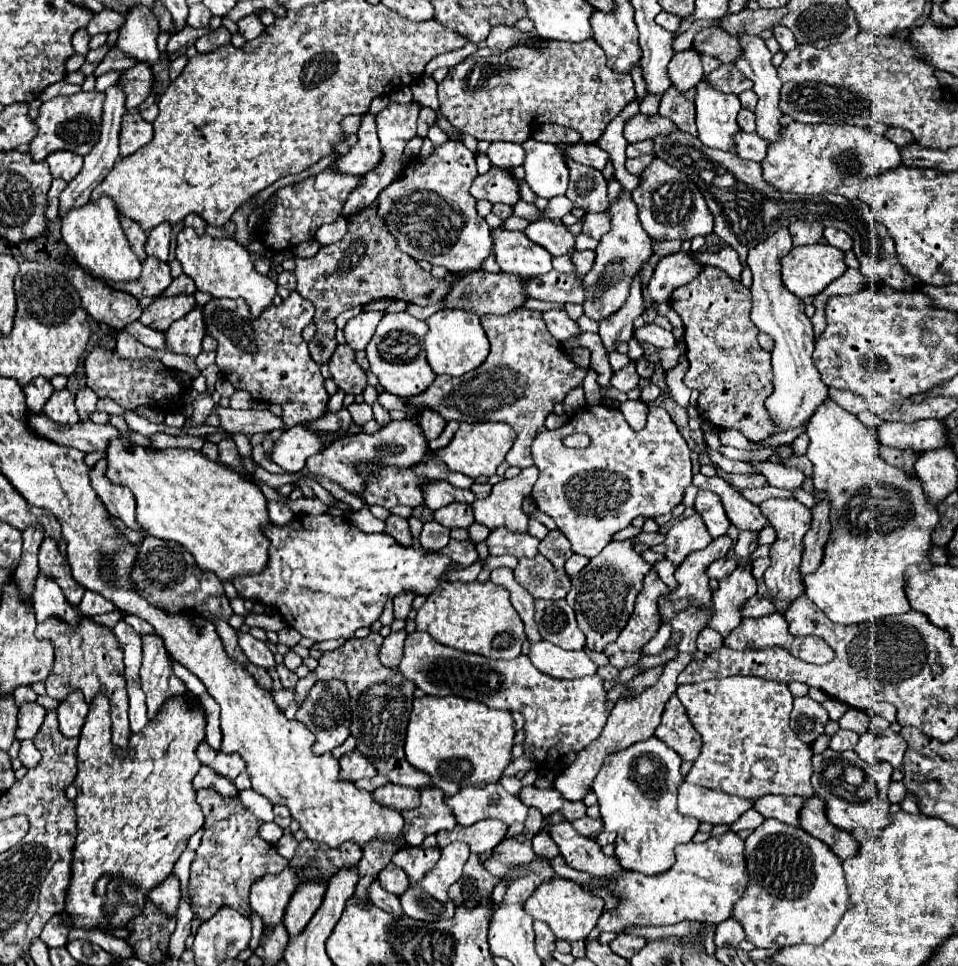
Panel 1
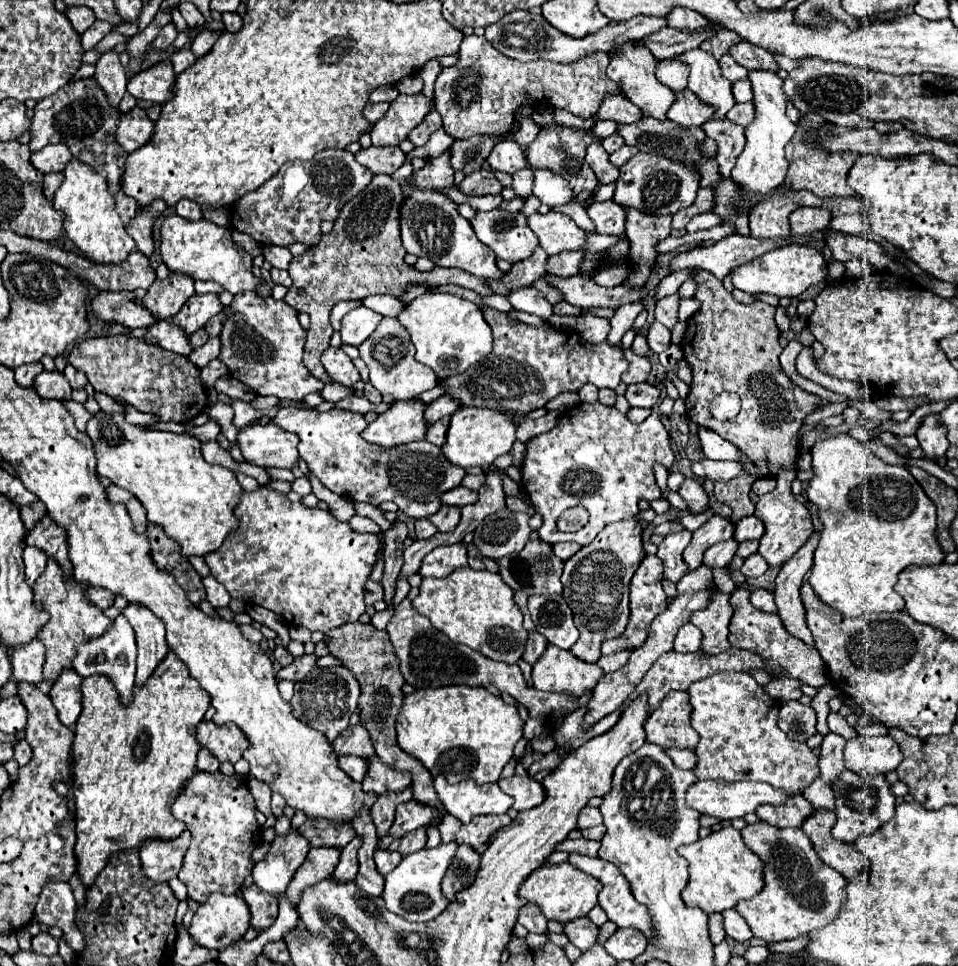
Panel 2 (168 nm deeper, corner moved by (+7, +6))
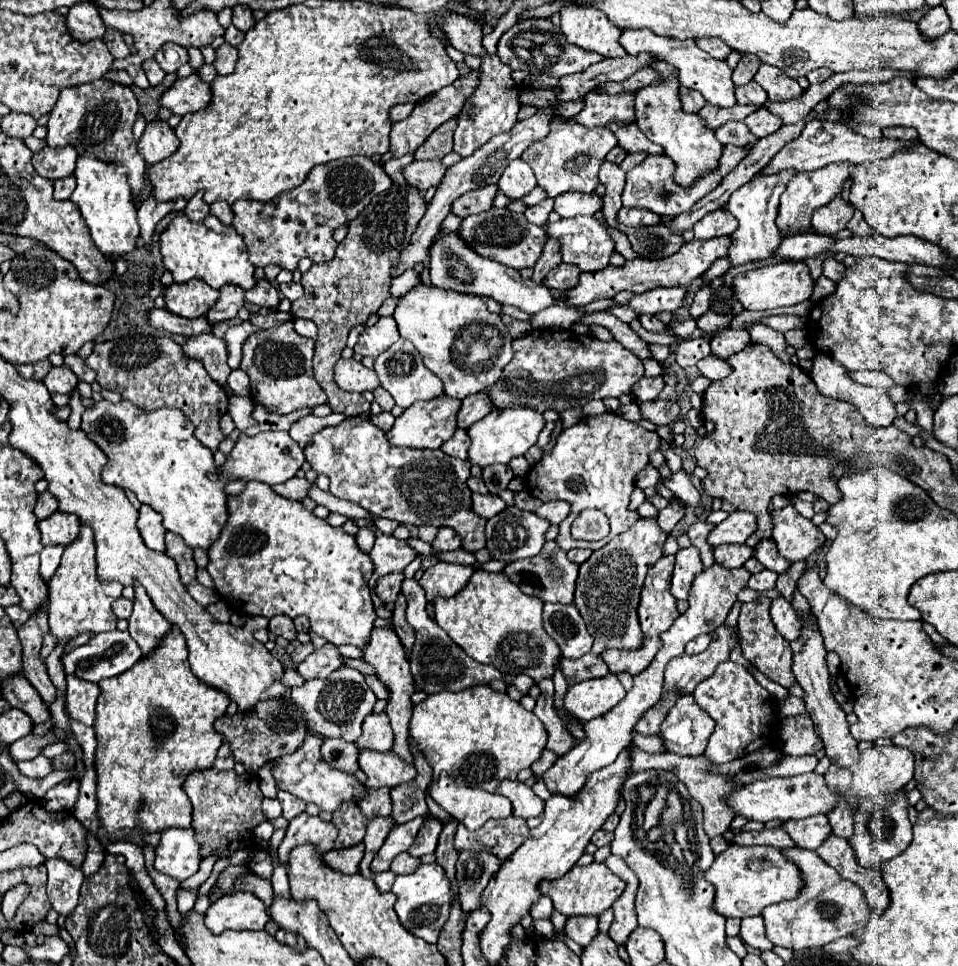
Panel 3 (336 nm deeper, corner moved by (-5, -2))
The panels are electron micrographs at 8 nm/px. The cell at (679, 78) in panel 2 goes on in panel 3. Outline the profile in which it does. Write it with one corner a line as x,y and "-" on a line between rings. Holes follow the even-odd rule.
680,88
680,102
682,102
682,110
690,112
690,114
698,114
700,108
706,104
706,100
702,98
700,92
690,90
690,88

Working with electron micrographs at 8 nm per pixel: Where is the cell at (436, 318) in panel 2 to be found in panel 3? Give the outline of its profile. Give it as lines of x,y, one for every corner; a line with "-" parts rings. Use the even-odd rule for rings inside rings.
418,282
398,300
394,320
398,324
400,336
414,344
426,368
442,380
444,394
450,398
462,400
468,394
490,390
502,376
504,366
514,356
508,328
500,316
488,312
486,304
476,296
-
484,324
492,324
492,328
496,328
492,338
482,336

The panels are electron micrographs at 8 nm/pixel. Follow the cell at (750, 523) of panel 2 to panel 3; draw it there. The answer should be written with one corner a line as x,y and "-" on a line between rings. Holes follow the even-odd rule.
762,540
762,542
758,544
758,548
754,550
754,556
756,556
756,560
758,560
764,568
774,570
774,572
778,572
778,574
784,574
784,572
792,566
792,562
788,562
786,558
782,558
782,556
778,554
776,544
774,544
772,540

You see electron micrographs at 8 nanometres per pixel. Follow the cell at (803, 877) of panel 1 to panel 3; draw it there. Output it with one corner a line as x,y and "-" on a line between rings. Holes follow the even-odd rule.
796,846
796,848
784,850
782,854
790,858
802,870
804,890
798,898
772,904
762,912
762,918
766,922
766,936
776,946
784,946
790,950
820,948
842,936
854,934
856,930
866,926
870,908
858,886
854,886
850,880
840,878
840,874
828,864
824,864
814,850
804,850

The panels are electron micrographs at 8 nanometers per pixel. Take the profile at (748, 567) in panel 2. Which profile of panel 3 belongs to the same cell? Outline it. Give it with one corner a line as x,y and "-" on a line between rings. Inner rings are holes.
762,570
762,572
758,572
758,574
752,574
752,576
750,576
750,580
748,580
748,588
750,588
750,590
756,590
756,592
770,590
770,588
774,588
776,578
778,578
778,574
776,574
776,572

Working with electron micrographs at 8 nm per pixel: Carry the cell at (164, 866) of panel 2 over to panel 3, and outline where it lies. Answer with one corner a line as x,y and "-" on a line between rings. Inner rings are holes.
168,828
162,832
154,862
154,868
158,872
184,882
194,872
198,872
200,862
200,844
196,842
194,832
190,828

